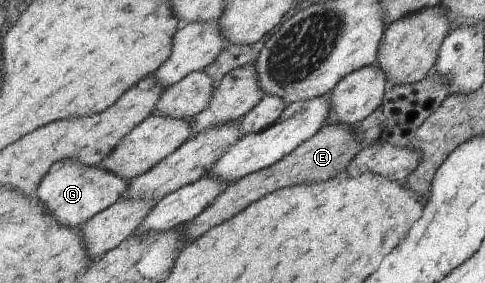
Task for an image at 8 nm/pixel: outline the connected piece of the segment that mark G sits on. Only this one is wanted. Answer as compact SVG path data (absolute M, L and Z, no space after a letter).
M65 158L51 166L50 172L40 181L35 196L45 204L47 211L52 213L57 221L69 227L81 227L95 214L120 200L128 190L129 184L130 180L124 180L120 175L102 166L88 166L78 159Z

